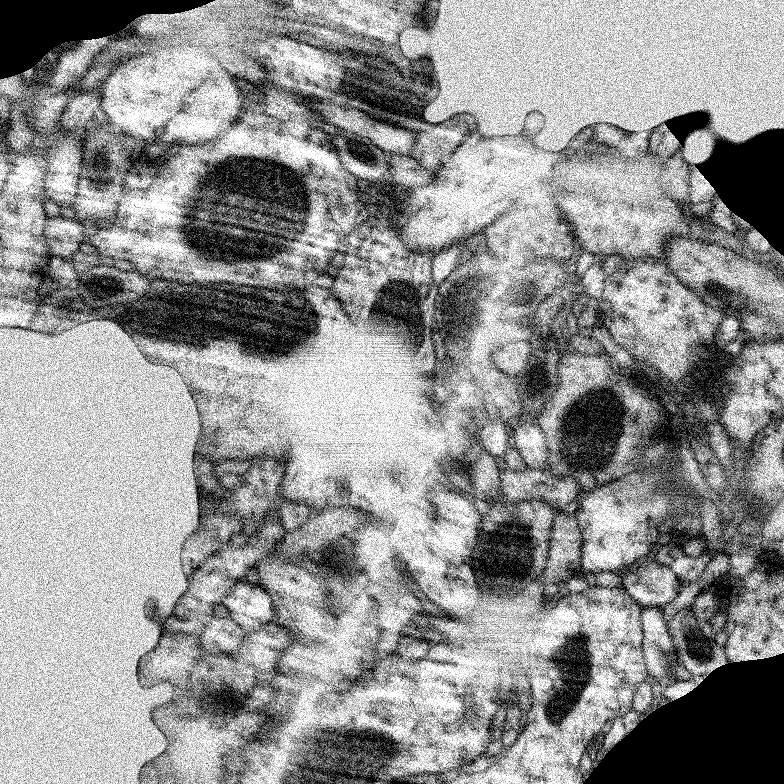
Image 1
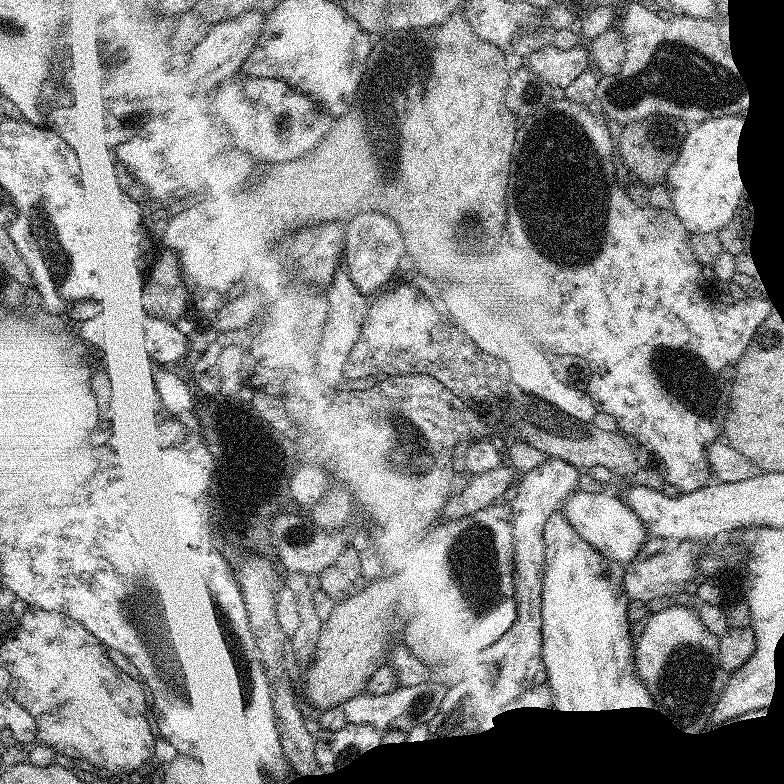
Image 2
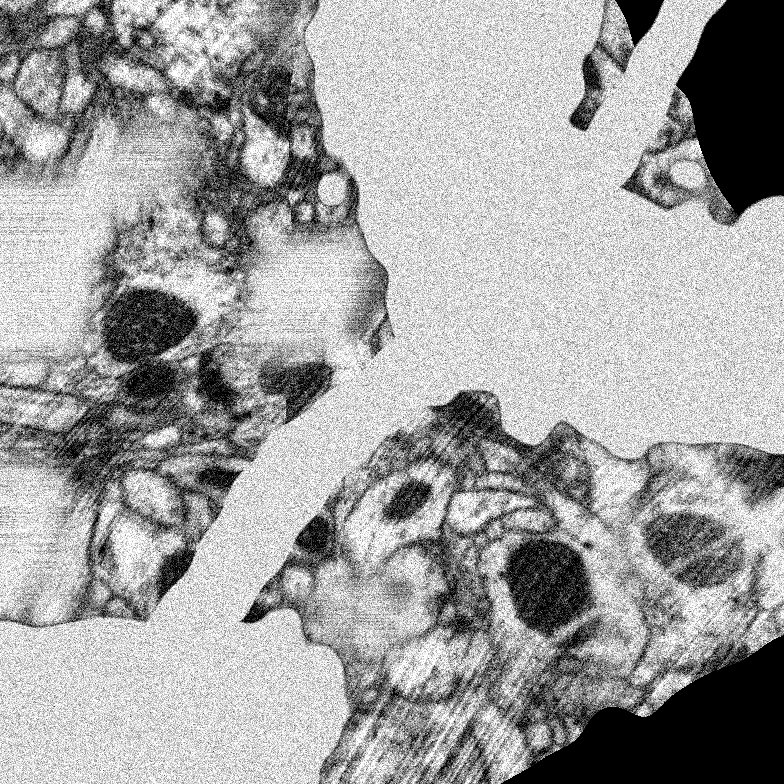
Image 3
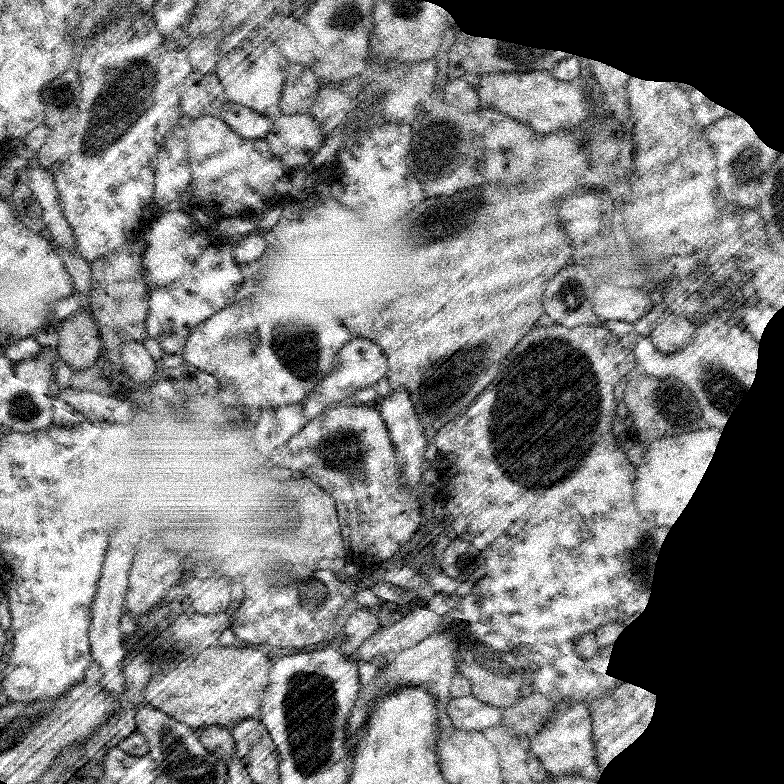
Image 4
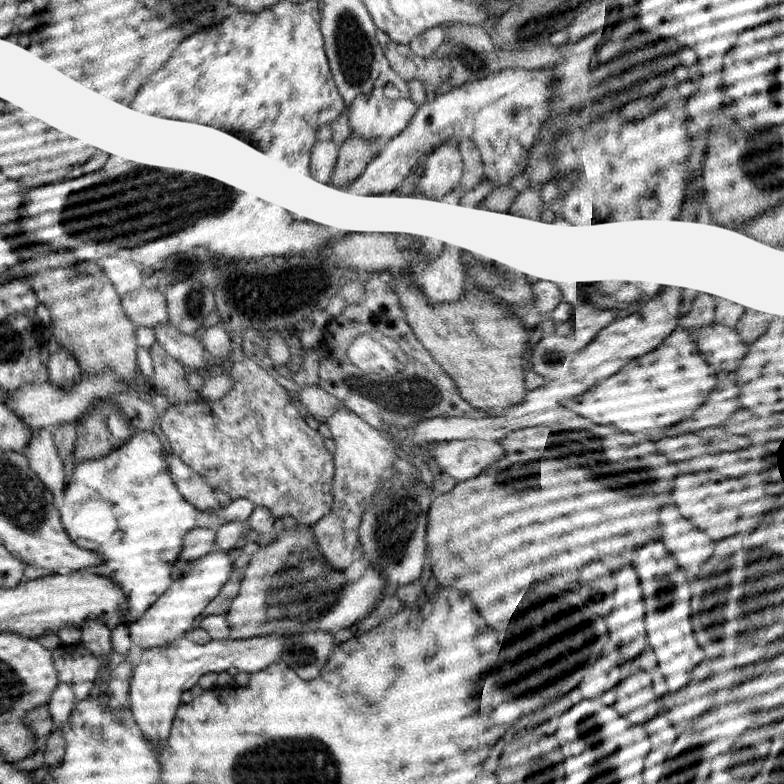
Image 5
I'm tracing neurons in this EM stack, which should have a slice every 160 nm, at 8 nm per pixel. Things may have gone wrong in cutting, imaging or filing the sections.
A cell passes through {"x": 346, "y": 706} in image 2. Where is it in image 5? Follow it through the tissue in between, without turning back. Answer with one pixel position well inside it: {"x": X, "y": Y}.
{"x": 40, "y": 453}

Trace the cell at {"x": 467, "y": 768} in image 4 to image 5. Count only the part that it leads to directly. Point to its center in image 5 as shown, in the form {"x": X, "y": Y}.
{"x": 172, "y": 614}

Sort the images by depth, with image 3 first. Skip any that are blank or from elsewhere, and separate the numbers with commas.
3, 5, 2, 4, 1

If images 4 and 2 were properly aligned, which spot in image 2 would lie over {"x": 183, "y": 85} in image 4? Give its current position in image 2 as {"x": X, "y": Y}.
{"x": 68, "y": 127}

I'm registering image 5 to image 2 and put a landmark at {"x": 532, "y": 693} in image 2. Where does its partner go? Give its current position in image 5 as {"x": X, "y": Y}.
{"x": 2, "y": 560}

